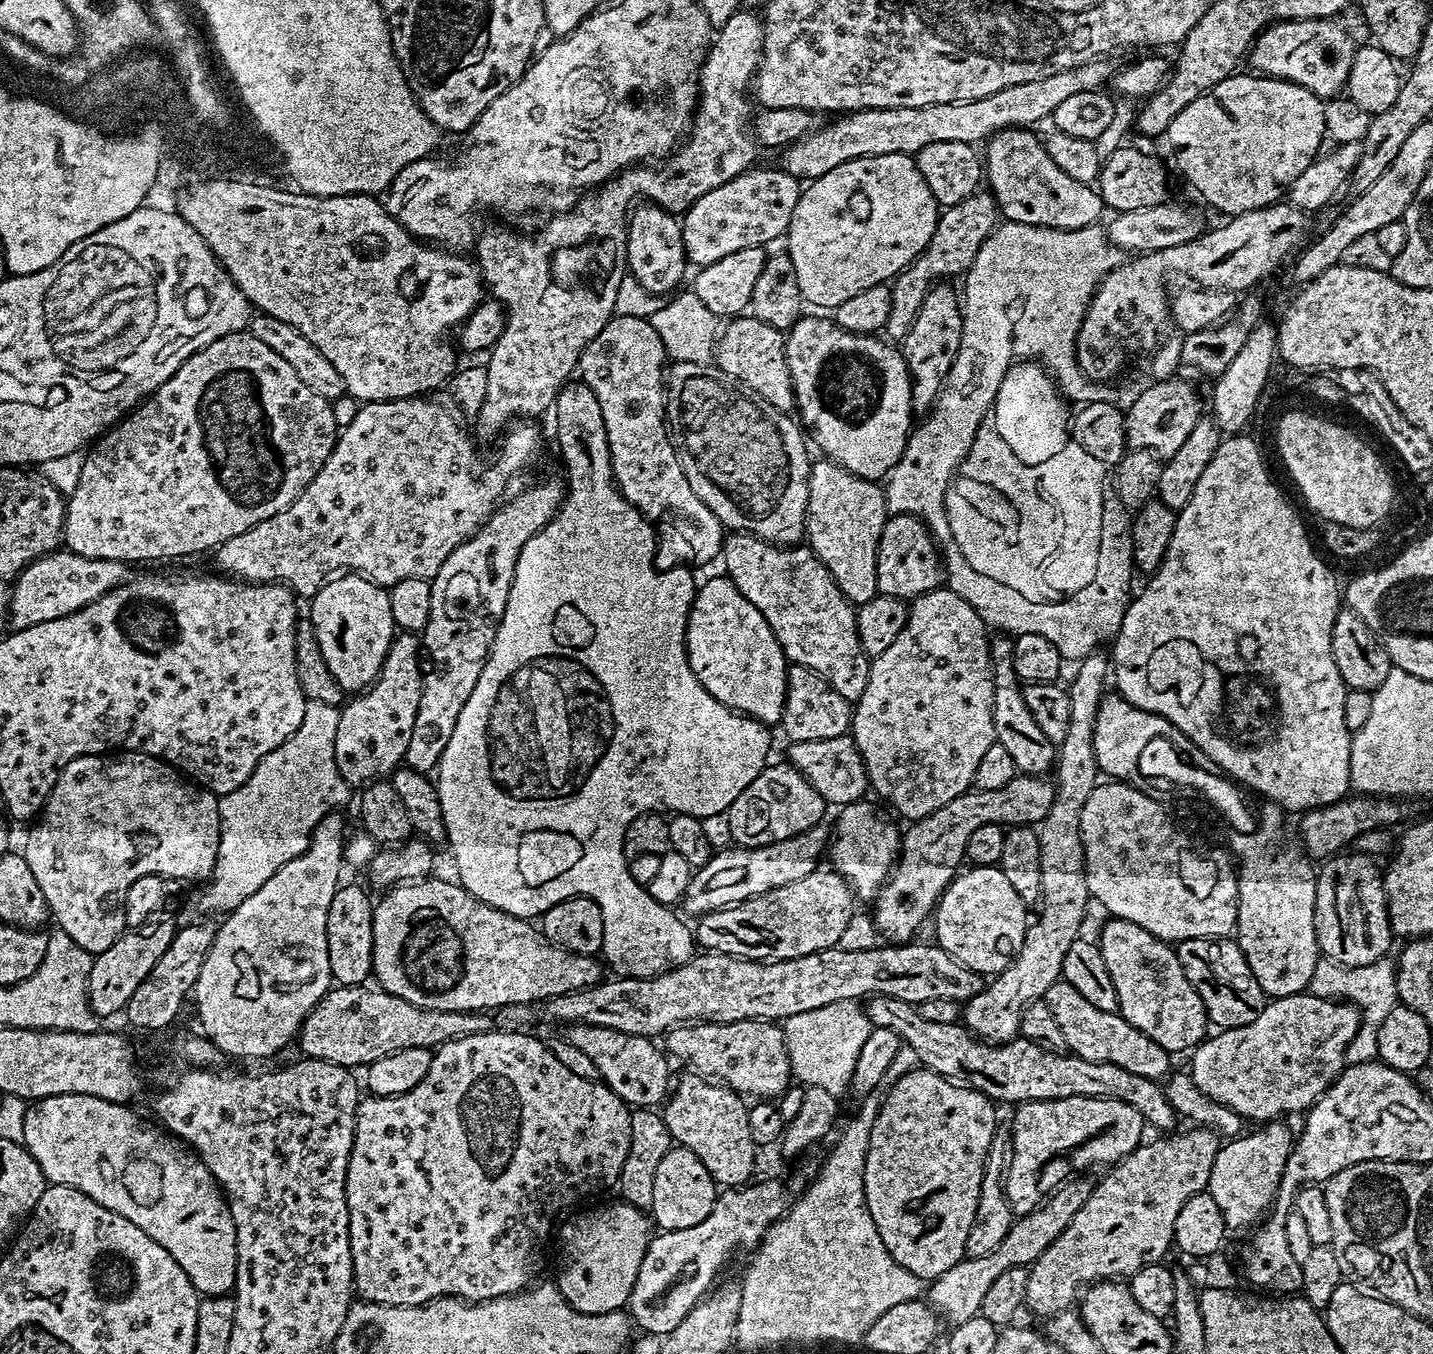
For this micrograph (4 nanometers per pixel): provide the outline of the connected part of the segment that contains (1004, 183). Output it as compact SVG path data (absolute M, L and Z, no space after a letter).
M1005 128L1003 132L995 133L987 141L988 149L982 152L982 168L986 173L986 184L992 197L996 199L999 215L1005 221L1014 224L1029 224L1039 228L1090 228L1097 223L1102 209L1102 201L1089 185L1070 178L1058 166L1045 150L1041 137L1035 136L1035 131L1022 128Z

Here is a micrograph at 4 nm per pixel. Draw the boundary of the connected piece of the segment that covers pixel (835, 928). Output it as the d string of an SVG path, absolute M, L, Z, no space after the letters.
M817 870L806 875L798 881L790 882L788 885L778 886L777 888L770 889L760 896L751 897L749 900L744 900L740 904L733 904L731 907L720 908L717 912L706 912L703 916L699 917L694 924L694 940L701 949L716 949L721 952L728 952L732 956L742 956L745 960L789 960L790 958L802 958L806 954L814 954L821 952L827 948L835 948L838 945L839 939L842 937L842 932L846 928L847 923L850 922L854 913L852 907L852 900L854 901L854 893L848 881L835 870Z

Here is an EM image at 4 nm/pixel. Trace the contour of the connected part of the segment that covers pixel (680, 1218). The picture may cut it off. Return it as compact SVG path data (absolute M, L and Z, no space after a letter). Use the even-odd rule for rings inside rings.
M673 1146L662 1158L658 1166L658 1174L654 1174L654 1202L650 1209L651 1219L657 1229L673 1232L674 1230L686 1230L690 1226L698 1226L702 1218L710 1214L718 1195L718 1185L712 1176L690 1154L690 1150L679 1146ZM656 1219L656 1220L655 1220Z

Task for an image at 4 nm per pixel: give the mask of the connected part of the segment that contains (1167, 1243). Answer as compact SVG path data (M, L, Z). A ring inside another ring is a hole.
M1192 1126L1181 1136L1169 1140L1156 1140L1153 1144L1141 1143L1130 1155L1125 1156L1101 1184L1097 1183L1088 1195L1086 1203L1078 1214L1050 1242L1050 1246L1028 1268L1026 1286L1027 1307L1041 1308L1045 1317L1067 1312L1077 1303L1085 1286L1091 1286L1101 1278L1128 1278L1145 1264L1159 1264L1165 1259L1168 1247L1173 1247L1172 1231L1178 1218L1178 1210L1186 1203L1186 1198L1205 1191L1210 1182L1210 1170L1214 1170L1214 1158L1222 1147L1222 1140L1211 1128Z

